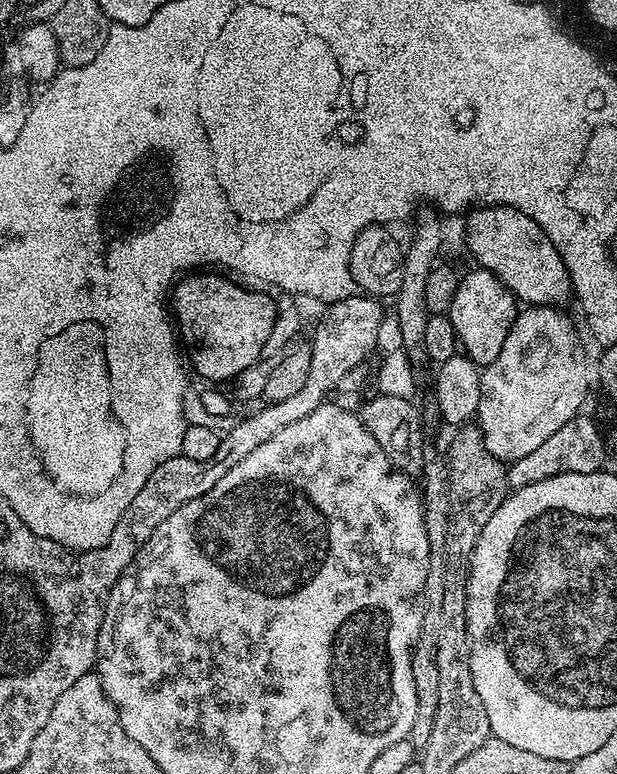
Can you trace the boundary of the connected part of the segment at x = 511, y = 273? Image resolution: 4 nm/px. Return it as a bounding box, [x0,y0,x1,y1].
[464,204,574,306]

